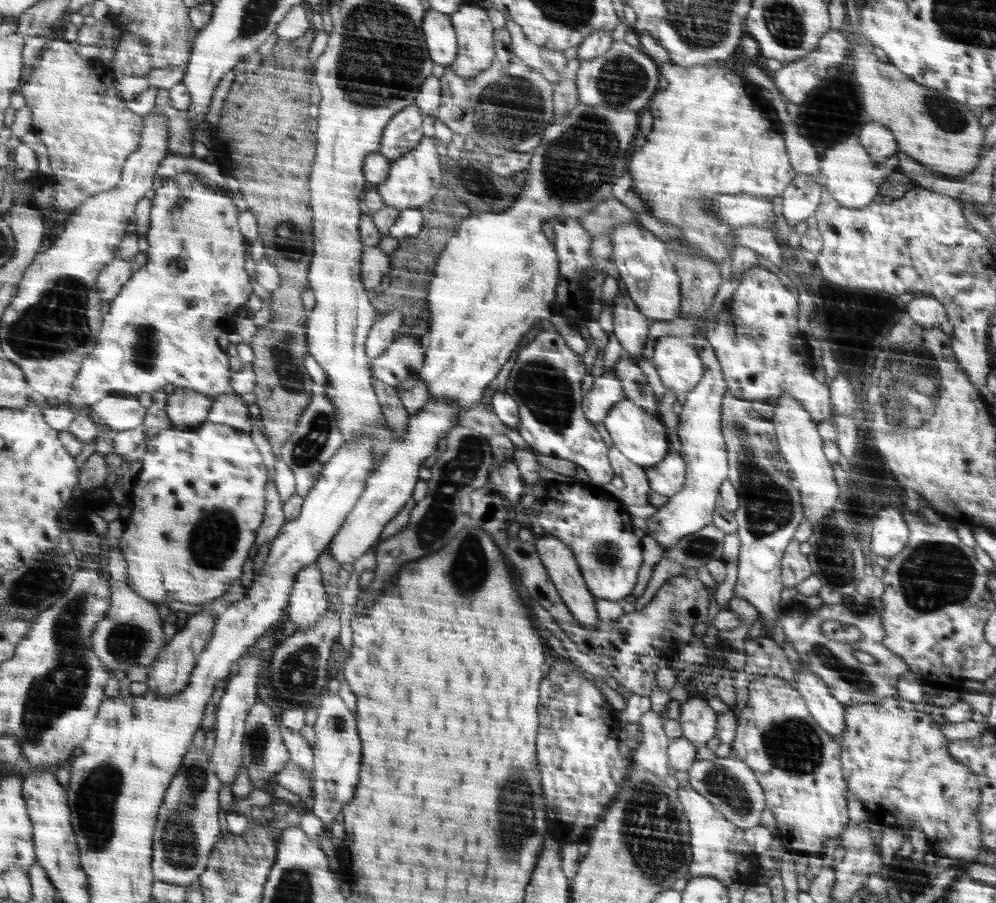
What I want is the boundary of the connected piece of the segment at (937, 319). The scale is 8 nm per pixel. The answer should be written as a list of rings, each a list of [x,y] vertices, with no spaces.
[[[918,294],[914,299],[907,303],[906,316],[915,320],[917,324],[924,328],[941,326],[946,322],[948,312],[944,304],[940,303],[934,296],[928,294]]]

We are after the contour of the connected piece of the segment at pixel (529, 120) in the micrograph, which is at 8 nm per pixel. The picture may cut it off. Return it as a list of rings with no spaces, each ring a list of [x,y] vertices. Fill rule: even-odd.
[[[496,29],[495,61],[476,77],[458,77],[448,67],[439,79],[442,94],[436,117],[452,132],[470,136],[492,158],[509,152],[534,151],[552,123],[552,84],[510,52],[510,33]]]

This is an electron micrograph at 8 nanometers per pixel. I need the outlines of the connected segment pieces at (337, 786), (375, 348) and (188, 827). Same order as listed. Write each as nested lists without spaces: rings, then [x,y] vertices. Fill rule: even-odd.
[[[324,692],[320,696],[320,707],[317,710],[316,723],[313,726],[315,742],[312,745],[314,753],[312,772],[312,803],[308,809],[323,822],[324,830],[331,829],[338,812],[346,802],[354,798],[354,790],[360,774],[360,738],[356,730],[356,720],[352,712],[344,706],[340,696]]]
[[[392,309],[378,316],[366,342],[366,353],[371,360],[383,354],[395,339],[394,332],[402,326],[403,316],[400,309]]]
[[[194,744],[186,756],[179,775],[176,776],[168,789],[166,800],[159,814],[153,860],[155,877],[158,881],[187,887],[199,885],[202,875],[210,867],[212,853],[216,851],[216,845],[218,845],[220,834],[222,834],[222,826],[220,826],[220,790],[222,790],[222,785],[223,780],[216,772],[211,758],[208,758],[204,746],[199,750]]]

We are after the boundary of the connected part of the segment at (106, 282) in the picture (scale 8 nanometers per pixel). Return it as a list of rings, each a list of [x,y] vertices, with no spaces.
[[[118,256],[100,273],[100,291],[106,302],[112,302],[134,277],[132,261]]]

